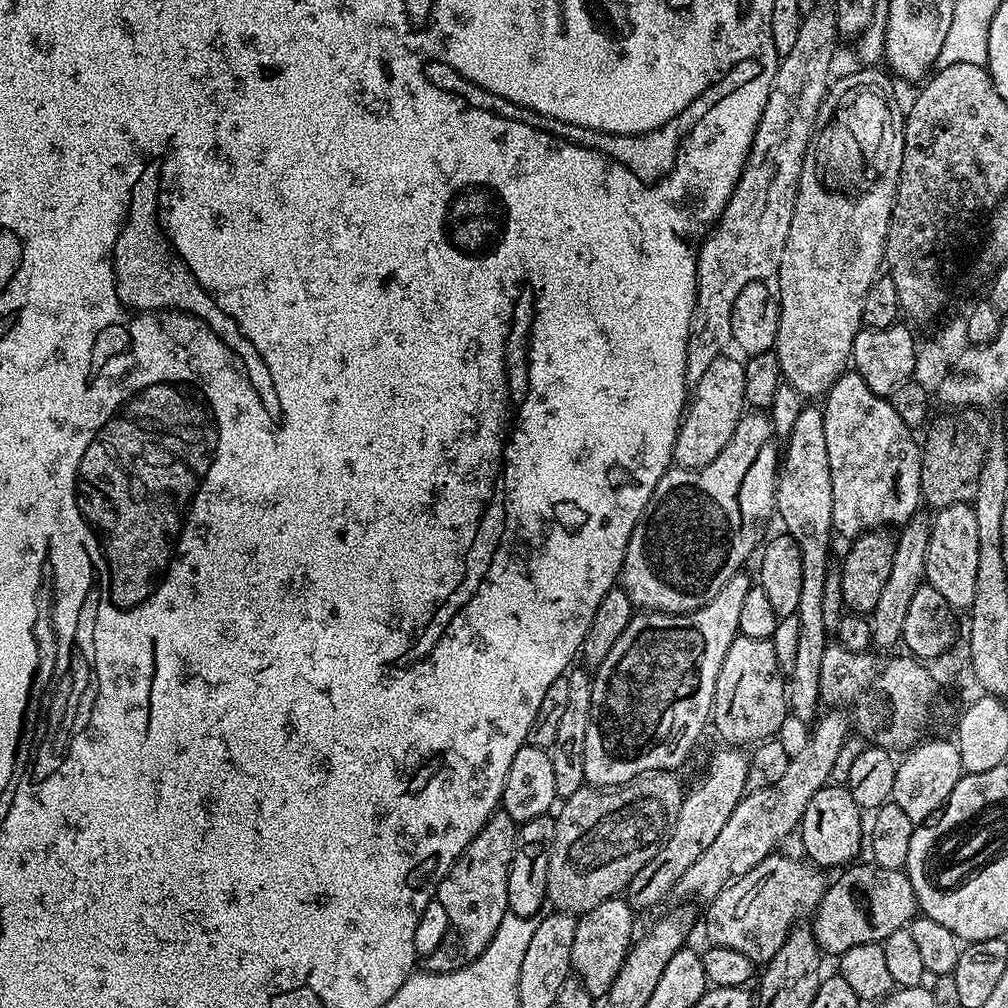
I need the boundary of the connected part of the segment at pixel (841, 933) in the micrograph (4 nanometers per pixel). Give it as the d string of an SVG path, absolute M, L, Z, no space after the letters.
M860 863L847 865L825 892L823 889L814 908L816 917L810 920L812 936L821 953L828 955L829 952L832 958L839 958L850 946L883 944L894 930L905 927L918 912L914 886L907 871Z

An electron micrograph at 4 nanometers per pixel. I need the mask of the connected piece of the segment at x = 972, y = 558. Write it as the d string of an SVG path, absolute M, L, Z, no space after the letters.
M971 503L955 504L939 509L935 516L936 521L933 519L930 524L932 533L928 539L928 549L926 550L924 575L927 583L932 584L934 590L938 590L938 594L942 594L942 598L946 598L946 602L953 610L971 609L974 602L974 578L978 578L978 525L974 518L974 510Z

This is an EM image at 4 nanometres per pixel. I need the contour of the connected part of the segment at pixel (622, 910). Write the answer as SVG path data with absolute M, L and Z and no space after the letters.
M617 898L594 906L594 910L586 910L577 919L572 967L593 998L603 998L608 993L614 978L620 972L622 962L629 954L634 943L632 916L634 909L628 905L627 899Z

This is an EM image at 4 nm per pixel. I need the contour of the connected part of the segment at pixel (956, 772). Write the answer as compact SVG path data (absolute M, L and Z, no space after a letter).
M921 739L915 748L907 749L899 757L894 774L891 803L900 807L915 825L935 816L950 798L954 786L958 786L961 776L965 775L959 746L955 739L928 739Z

